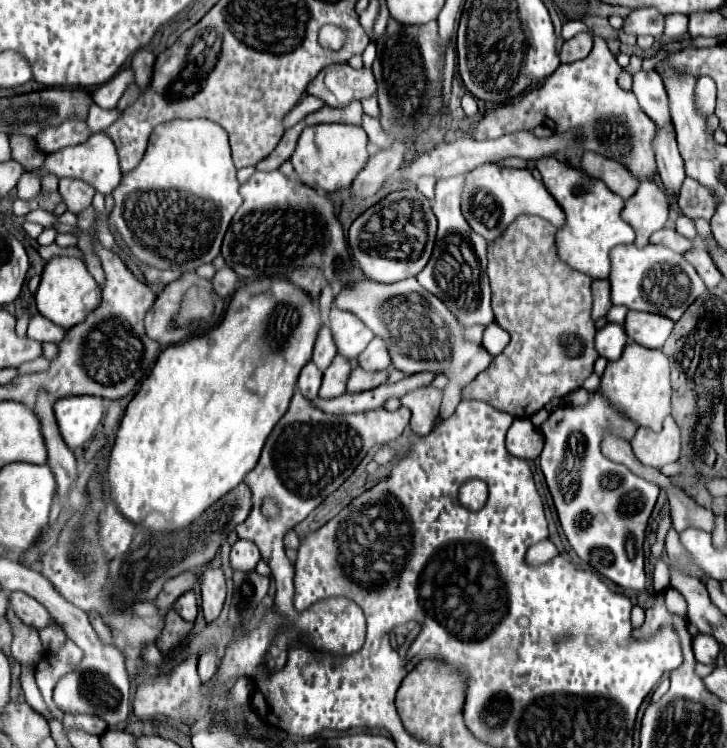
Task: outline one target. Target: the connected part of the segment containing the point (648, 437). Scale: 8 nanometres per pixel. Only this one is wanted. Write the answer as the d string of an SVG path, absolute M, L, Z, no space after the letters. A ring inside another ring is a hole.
M673 417L665 419L665 425L659 433L639 427L635 433L635 439L631 441L633 453L643 465L649 467L663 467L667 463L673 463L681 455L681 433Z

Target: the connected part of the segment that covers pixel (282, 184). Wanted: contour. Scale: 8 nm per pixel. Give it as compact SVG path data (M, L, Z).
M255 171L249 177L249 181L241 185L241 195L243 195L243 205L235 213L235 217L227 229L227 235L223 239L223 249L221 249L225 263L239 277L253 279L253 281L257 281L261 277L285 279L285 273L293 271L293 265L301 265L301 267L323 269L325 281L329 285L339 285L343 289L365 279L359 263L353 259L353 255L347 247L343 227L335 215L335 205L327 193L305 185L299 179L291 179L291 177L283 175L281 171L271 171L271 173Z

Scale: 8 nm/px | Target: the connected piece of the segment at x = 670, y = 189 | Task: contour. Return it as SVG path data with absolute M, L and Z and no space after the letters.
M673 123L657 127L657 133L653 137L653 151L657 159L659 181L665 185L667 193L675 195L685 179L685 169L683 169L683 159L675 143Z

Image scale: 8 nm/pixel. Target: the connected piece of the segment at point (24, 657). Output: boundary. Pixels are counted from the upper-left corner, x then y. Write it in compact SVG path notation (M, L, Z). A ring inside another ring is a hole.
M11 609L7 611L7 619L13 625L13 643L11 643L13 657L19 663L35 665L43 657L43 645L41 645L37 629L27 627L25 623L21 623L15 615L11 615Z

